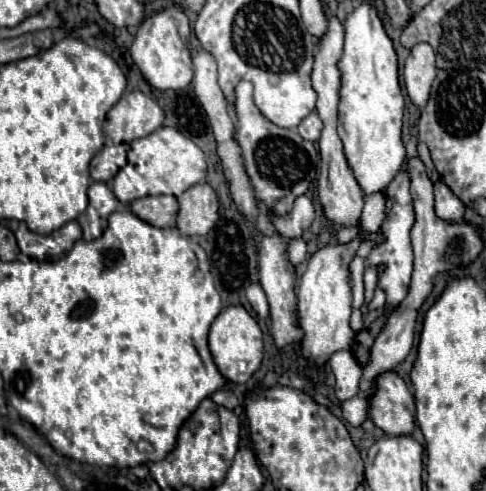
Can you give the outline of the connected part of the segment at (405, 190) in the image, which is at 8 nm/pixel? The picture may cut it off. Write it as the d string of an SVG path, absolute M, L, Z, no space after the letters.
M403 169L395 181L387 187L387 217L381 225L381 233L385 235L385 243L379 245L377 249L371 251L369 255L369 263L373 265L379 265L383 263L387 269L379 275L379 287L385 289L387 293L387 307L397 307L405 295L407 295L407 289L409 289L409 281L411 281L411 273L413 273L413 249L411 249L411 241L409 241L409 231L413 227L413 221L415 221L415 215L413 215L413 197L409 193L409 187L411 187L411 179L409 179L409 173Z

